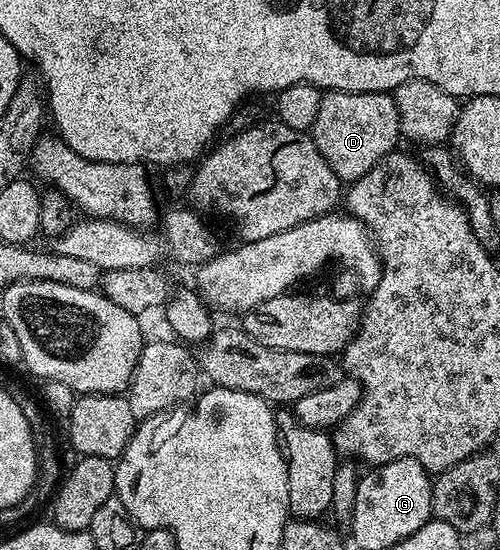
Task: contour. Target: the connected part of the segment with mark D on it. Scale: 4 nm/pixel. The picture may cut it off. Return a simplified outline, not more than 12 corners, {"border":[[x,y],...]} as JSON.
{"border":[[322,93],[312,136],[343,184],[402,137],[392,93]]}

